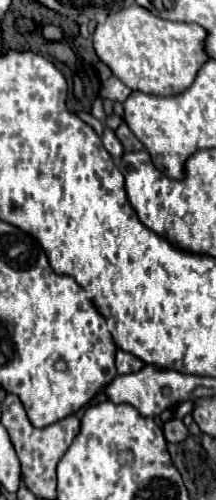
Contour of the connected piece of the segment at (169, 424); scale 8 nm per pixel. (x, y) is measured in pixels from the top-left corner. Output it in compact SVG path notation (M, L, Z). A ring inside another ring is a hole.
M169 418L163 424L163 434L165 434L167 442L179 442L179 440L185 440L185 436L189 432L187 432L187 428L183 426L183 422L179 418Z

